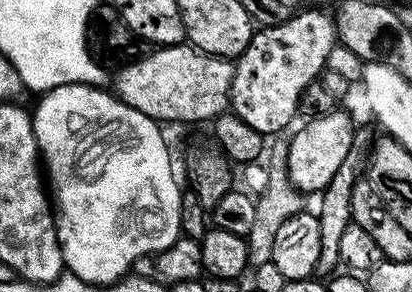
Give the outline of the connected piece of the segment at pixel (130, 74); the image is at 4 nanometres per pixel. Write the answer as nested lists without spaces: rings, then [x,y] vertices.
[[[190,44],[165,46],[152,49],[150,52],[152,54],[144,53],[138,58],[128,61],[122,67],[124,70],[116,78],[114,75],[113,86],[115,82],[115,87],[113,90],[120,102],[137,108],[137,112],[154,118],[160,124],[166,124],[166,122],[203,122],[206,118],[214,120],[228,109],[231,81],[235,75],[234,65],[228,59],[215,58],[211,54],[205,54],[202,50],[195,49]]]

